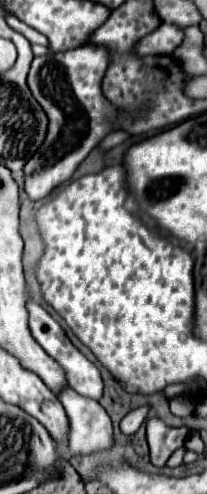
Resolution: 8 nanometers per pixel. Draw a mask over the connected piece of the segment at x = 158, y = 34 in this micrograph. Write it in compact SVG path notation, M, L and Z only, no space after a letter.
M163 23L157 31L153 31L151 35L143 37L137 43L137 53L139 55L171 55L183 43L183 39L185 35L181 27Z

